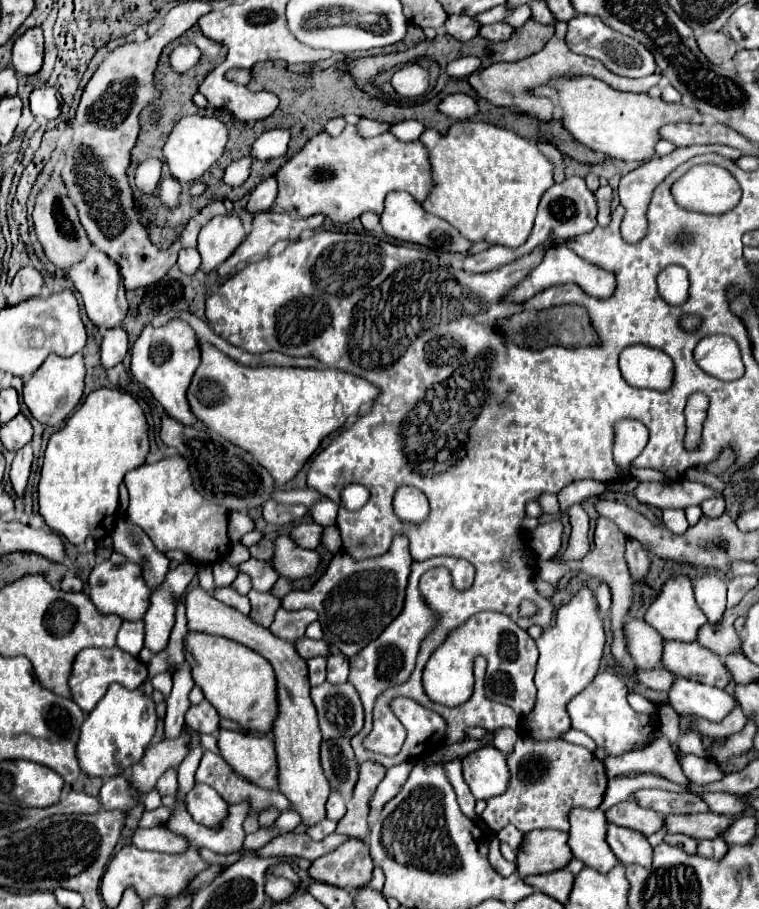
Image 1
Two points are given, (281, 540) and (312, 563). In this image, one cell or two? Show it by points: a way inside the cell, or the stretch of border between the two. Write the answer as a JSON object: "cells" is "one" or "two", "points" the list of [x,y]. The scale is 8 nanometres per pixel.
{"cells":"one","points":[[293,554],[308,557]]}

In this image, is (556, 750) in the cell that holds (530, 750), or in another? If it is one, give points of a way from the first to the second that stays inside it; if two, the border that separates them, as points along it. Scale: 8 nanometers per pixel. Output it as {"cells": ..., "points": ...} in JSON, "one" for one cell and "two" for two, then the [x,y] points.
{"cells":"one","points":[[541,758]]}

